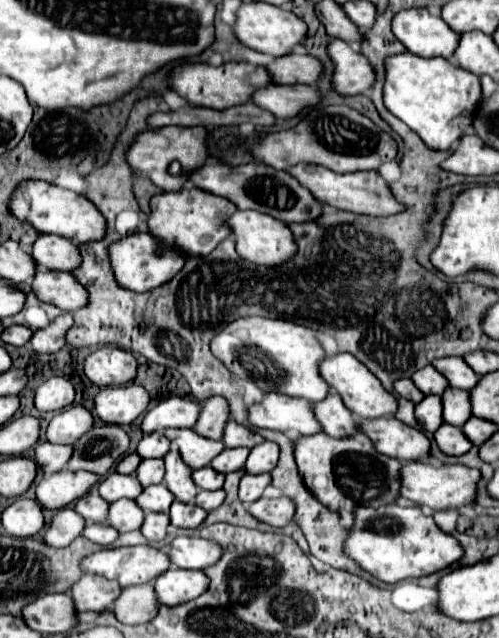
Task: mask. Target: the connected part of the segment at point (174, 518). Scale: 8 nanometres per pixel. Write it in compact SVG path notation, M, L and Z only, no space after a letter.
M175 501L171 505L169 515L171 515L171 525L175 525L175 527L189 527L189 529L197 529L207 517L207 513L199 505L195 505L195 503L181 503L181 501Z

